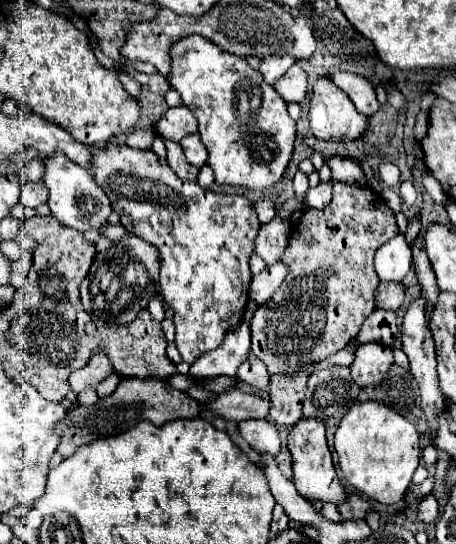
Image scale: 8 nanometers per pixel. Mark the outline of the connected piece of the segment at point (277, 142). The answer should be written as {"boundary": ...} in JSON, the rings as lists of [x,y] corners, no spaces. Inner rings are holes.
{"boundary":[[[191,35],[171,47],[169,85],[181,93],[183,105],[189,107],[193,115],[197,115],[199,135],[209,151],[207,165],[213,169],[217,185],[267,191],[279,183],[295,151],[295,121],[287,113],[287,103],[273,87],[263,81],[259,71],[251,69],[243,57],[231,55],[209,43],[209,39]]]}

